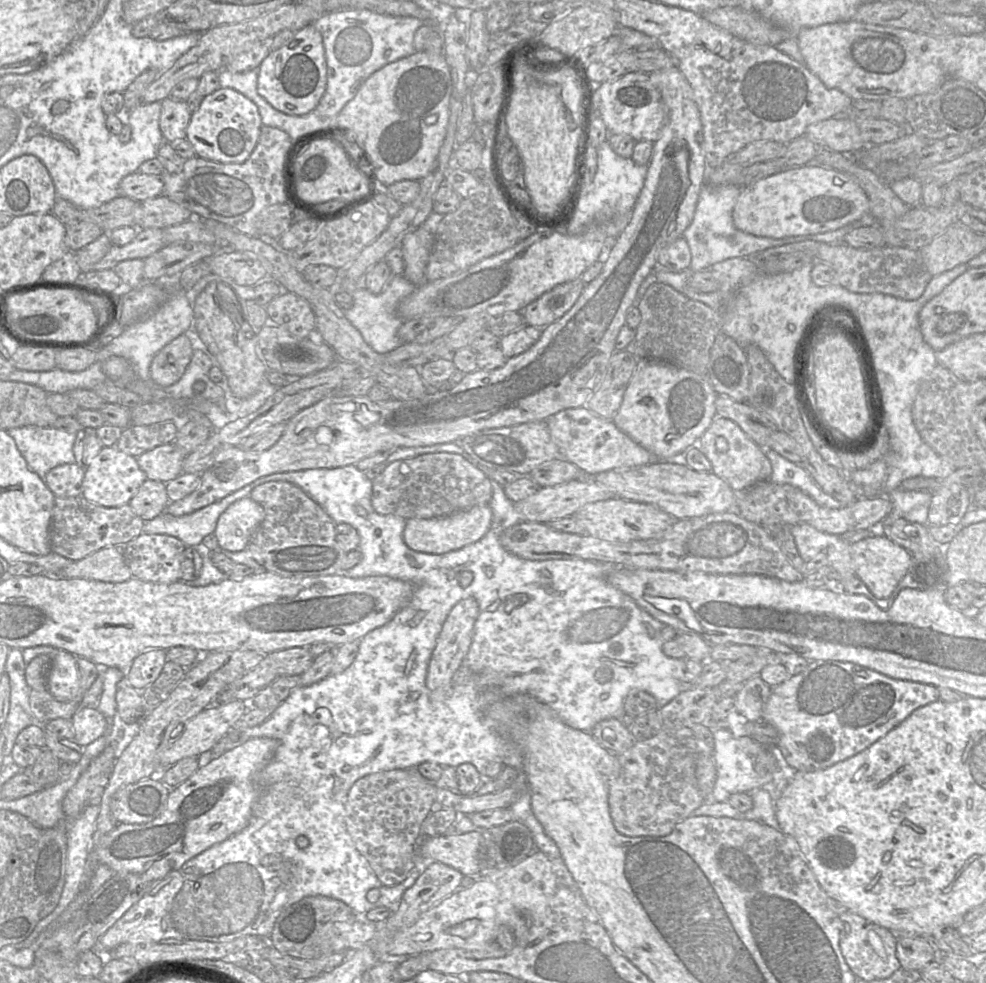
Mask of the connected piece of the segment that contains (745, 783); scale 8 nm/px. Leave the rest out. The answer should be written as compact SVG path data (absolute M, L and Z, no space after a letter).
M728 728L713 730L713 738L713 757L717 770L717 779L711 794L711 800L725 802L735 793L747 793L752 789L766 788L769 789L771 794L773 793L773 802L775 803L781 791L787 785L786 780L782 777L780 767L778 767L775 772L759 775L754 769L754 759L742 751L738 746L737 739Z

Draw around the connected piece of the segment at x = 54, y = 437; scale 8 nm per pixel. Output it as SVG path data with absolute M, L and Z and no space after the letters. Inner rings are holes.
M22 426L6 431L15 441L29 468L43 481L54 467L75 463L73 446L77 433L38 426Z

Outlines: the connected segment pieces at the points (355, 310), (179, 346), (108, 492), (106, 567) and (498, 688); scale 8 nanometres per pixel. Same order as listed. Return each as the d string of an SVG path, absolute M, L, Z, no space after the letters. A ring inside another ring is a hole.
M393 275L388 285L379 294L373 294L363 286L352 293L353 306L343 310L344 315L374 351L386 354L403 344L397 335L398 329L404 322L398 315L398 306L416 287L403 275Z
M186 333L162 348L153 358L150 377L158 385L167 387L178 382L192 360L194 343Z
M104 446L85 471L82 496L102 507L120 507L130 503L146 479L134 456L120 451L116 446Z
M124 546L102 548L89 556L73 561L60 573L43 575L51 579L87 579L102 582L121 583L133 577L124 557Z
M459 443L397 448L387 462L440 452L461 455L487 475L493 491L489 502L492 523L487 533L474 543L443 554L419 552L407 546L403 539L407 520L392 514L381 515L374 510L372 480L356 465L270 474L190 514L177 517L165 511L144 522L144 534L170 535L181 540L186 547L199 546L204 537L214 533L220 515L232 503L249 497L252 490L261 484L286 481L307 493L336 524L350 524L358 531L360 543L357 549L361 551L362 558L357 565L341 573L352 578L388 576L411 583L414 592L389 622L359 640L358 653L347 669L330 674L314 684L299 685L266 721L241 733L238 746L252 738L261 737L273 738L278 742L272 760L258 774L258 797L253 804L248 825L241 832L190 859L178 870L171 871L162 880L152 883L141 899L99 938L102 952L110 952L124 943L160 943L167 939L229 942L243 936L269 937L279 915L306 896L320 895L341 900L359 915L365 915L377 907L386 907L392 913L395 912L404 893L414 885L424 869L415 866L400 884L384 885L348 833L346 802L351 787L358 779L381 771L417 769L423 762L454 768L470 763L482 778L486 778L487 765L493 761L502 761L506 766L516 769L519 772L514 781L516 800L509 807L515 821L530 829L537 851L544 853L551 863L557 884L578 890L559 848L532 811L521 747L488 725L486 709L498 699L530 694L553 709L571 728L591 732L602 720L622 718L625 714L624 701L631 690L650 693L655 697L658 708L668 704L684 688L680 681L684 659L670 658L663 653L661 630L664 624L607 581L607 573L615 565L584 559L528 560L504 549L499 541L501 532L522 522L522 517L514 502L506 496L504 486L493 479L494 470L473 459ZM358 505L366 510L365 517L357 514ZM377 529L381 530L379 536L376 534ZM462 571L473 574L473 581L467 587L460 584ZM468 597L473 597L479 605L472 644L450 687L443 693L443 699L434 699L426 686L429 661L451 609ZM299 836L309 839L306 848L297 845ZM371 889L381 892L375 903L367 899Z

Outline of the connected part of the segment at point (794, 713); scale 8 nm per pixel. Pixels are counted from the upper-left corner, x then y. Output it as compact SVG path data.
M835 660L810 661L803 672L771 688L771 695L763 707L761 721L777 729L778 755L790 767L800 772L826 769L864 752L913 711L940 699L938 688L933 685L893 679L855 663Z

